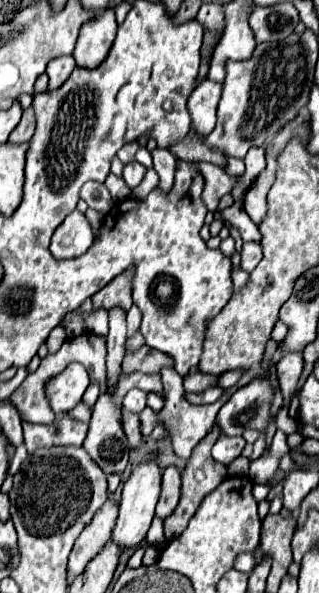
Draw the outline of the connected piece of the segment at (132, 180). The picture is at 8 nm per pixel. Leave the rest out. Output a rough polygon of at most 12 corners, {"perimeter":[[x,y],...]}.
{"perimeter":[[138,161],[124,167],[124,181],[130,189],[140,185],[146,167]]}

